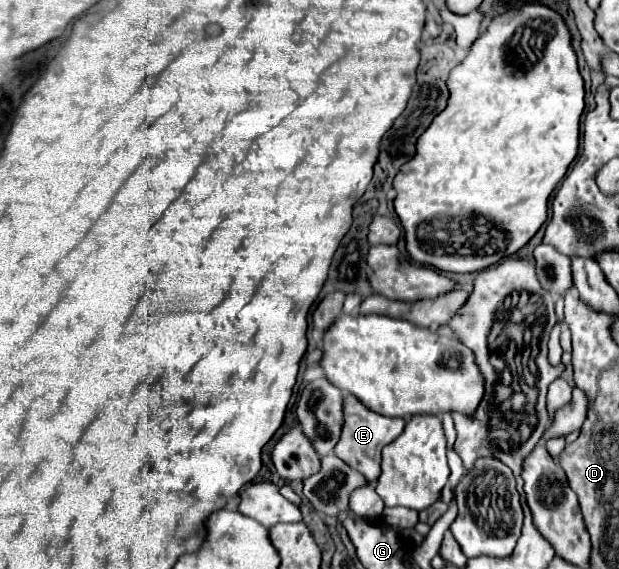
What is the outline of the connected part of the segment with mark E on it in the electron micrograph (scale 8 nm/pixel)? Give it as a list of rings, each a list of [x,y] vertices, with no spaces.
[[[345,394],[345,422],[341,428],[341,438],[335,446],[335,454],[341,460],[345,460],[351,468],[357,468],[369,482],[373,482],[381,474],[379,466],[381,466],[383,446],[393,442],[403,432],[403,428],[405,428],[403,418],[385,418],[385,416],[369,410],[361,402],[357,402],[357,398],[353,398],[353,394]]]

